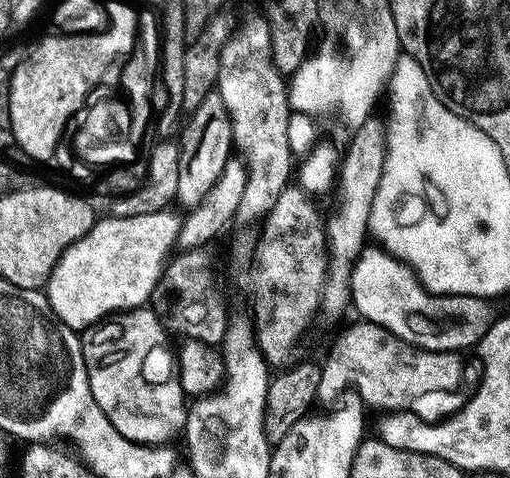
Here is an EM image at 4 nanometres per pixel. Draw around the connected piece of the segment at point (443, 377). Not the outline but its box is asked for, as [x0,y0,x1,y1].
[318,321,462,413]

